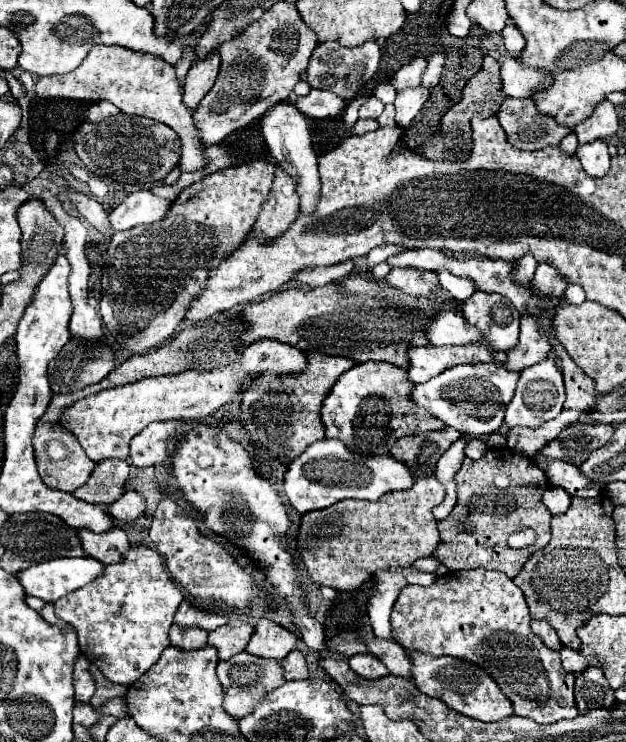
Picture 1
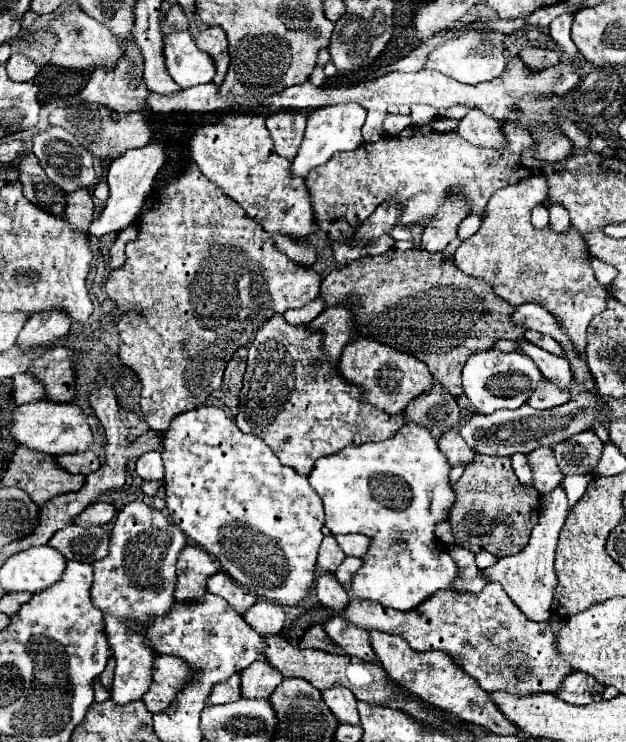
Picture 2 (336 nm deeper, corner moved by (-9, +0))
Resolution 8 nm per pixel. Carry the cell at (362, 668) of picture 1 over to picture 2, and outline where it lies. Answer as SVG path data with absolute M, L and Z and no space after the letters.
M331 616L329 620L325 620L323 630L349 656L357 656L363 662L375 662L377 660L375 654L373 654L373 648L369 644L369 632L367 630L347 622L341 616Z

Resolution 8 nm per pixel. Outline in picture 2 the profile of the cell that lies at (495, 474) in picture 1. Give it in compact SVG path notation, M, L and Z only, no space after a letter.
M477 456L475 462L467 464L463 476L453 484L457 500L453 504L449 522L455 534L455 544L471 552L487 550L495 556L513 556L521 552L531 536L533 526L539 518L541 496L533 488L525 488L517 482L511 468L511 458L499 456Z

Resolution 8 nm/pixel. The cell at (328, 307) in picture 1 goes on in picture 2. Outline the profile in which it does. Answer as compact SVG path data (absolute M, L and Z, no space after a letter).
M391 248L379 256L359 258L347 266L327 274L321 284L321 296L325 298L325 306L335 306L335 304L353 300L353 312L357 316L359 336L383 342L387 346L395 346L397 350L403 350L403 352L423 360L429 366L431 376L439 378L441 384L453 396L463 394L461 370L471 354L489 350L489 348L506 352L508 340L503 340L503 338L509 338L509 352L510 350L512 352L512 350L515 351L515 342L511 340L525 338L525 330L511 322L511 314L515 312L515 306L511 306L503 298L499 298L487 282L463 274L455 266L453 258L447 258L447 260L443 258L443 252L423 254L421 250L401 252L397 248Z

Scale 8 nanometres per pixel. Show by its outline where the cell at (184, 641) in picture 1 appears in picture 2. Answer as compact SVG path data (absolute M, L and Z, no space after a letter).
M185 546L179 554L175 598L193 600L201 598L207 590L207 578L219 570L219 564L199 546Z

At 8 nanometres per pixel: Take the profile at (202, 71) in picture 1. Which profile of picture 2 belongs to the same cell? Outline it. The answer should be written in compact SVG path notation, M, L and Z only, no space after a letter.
M209 26L205 30L201 30L195 36L195 44L205 50L207 54L211 54L215 66L217 66L217 74L213 78L213 84L221 84L225 80L227 68L229 68L229 52L227 52L227 36L223 32L223 28L219 26Z

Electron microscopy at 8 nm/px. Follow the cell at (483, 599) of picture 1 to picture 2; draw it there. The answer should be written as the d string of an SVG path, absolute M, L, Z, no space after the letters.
M497 582L487 584L477 594L439 590L409 612L397 612L371 600L351 600L341 616L359 628L401 636L413 650L441 650L451 654L485 692L503 690L515 696L557 692L563 678L573 672L569 662L557 654L551 622L535 624L527 620Z

